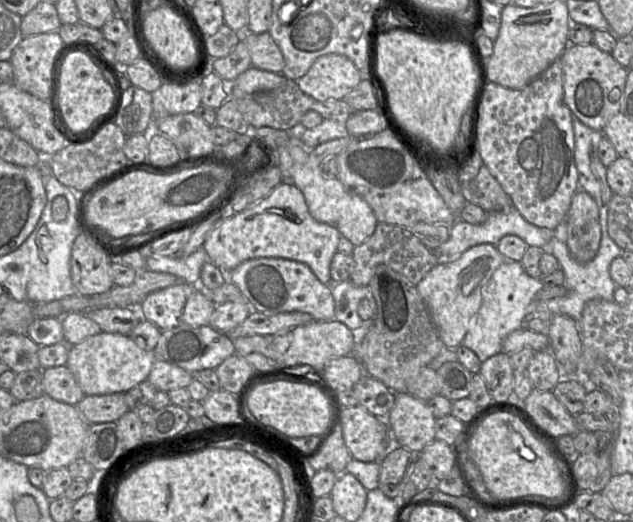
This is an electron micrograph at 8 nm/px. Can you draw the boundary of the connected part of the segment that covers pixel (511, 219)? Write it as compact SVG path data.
M513 208L508 213L488 212L487 220L481 224L471 224L464 220L456 220L450 228L449 239L441 243L438 247L441 260L452 260L460 256L469 248L479 244L495 245L506 235L516 235L520 237L528 246L547 248L551 238L556 238L562 243L567 243L567 222L563 220L555 229L540 228L529 223L516 209Z

